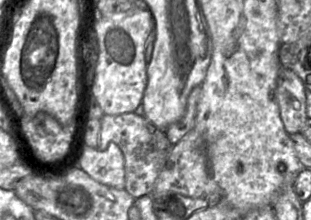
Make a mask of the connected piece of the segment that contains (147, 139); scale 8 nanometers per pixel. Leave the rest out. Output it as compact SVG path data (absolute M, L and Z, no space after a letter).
M135 112L119 115L104 114L101 118L98 150L106 150L110 143L117 144L124 155L126 191L136 200L151 195L173 146L165 131L156 128L145 117Z

